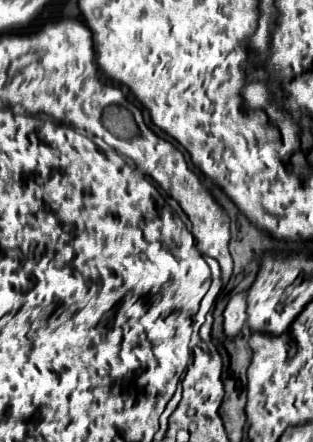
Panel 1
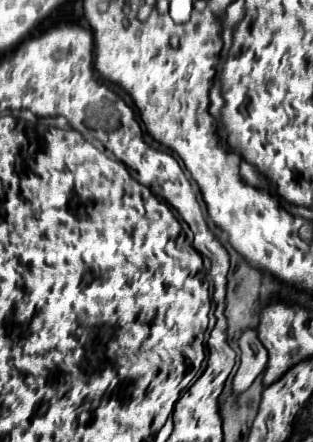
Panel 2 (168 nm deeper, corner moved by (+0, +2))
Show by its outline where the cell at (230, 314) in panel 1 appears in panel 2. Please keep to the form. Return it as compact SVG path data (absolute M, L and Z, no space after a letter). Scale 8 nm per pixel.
M246 328L240 334L238 348L240 348L240 366L234 376L234 390L244 392L254 382L254 378L264 370L268 362L268 352L256 338L256 330L252 328Z

